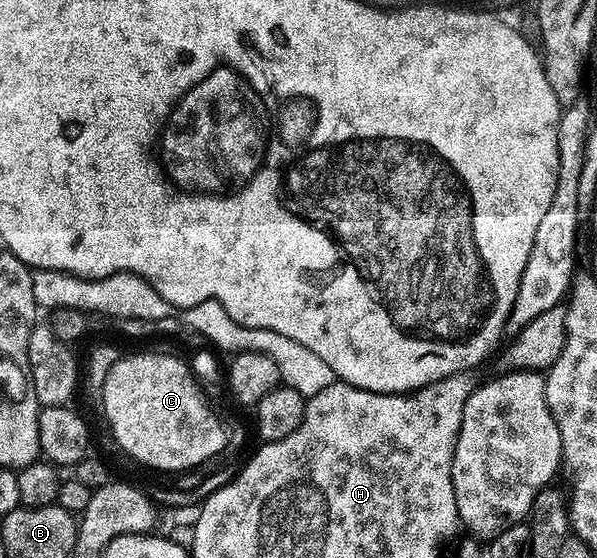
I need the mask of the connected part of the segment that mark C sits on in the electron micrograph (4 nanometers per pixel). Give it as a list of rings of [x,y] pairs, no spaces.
[[[129,354],[121,356],[106,374],[102,386],[101,406],[105,418],[113,429],[113,438],[134,458],[145,466],[154,466],[157,472],[192,471],[200,462],[213,458],[225,449],[227,430],[221,427],[215,411],[205,399],[202,383],[194,377],[190,363],[173,354]]]

